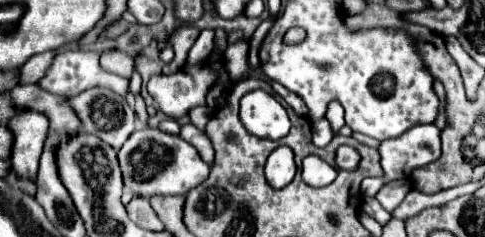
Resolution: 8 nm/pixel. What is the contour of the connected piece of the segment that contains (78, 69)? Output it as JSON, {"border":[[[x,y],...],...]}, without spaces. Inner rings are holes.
{"border":[[[82,50],[58,54],[48,74],[38,84],[52,94],[68,98],[94,86],[106,86],[120,96],[124,96],[128,90],[126,78],[102,70],[102,66],[98,64],[98,54]]]}

